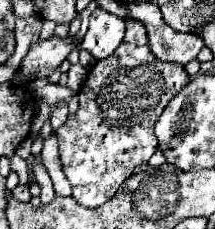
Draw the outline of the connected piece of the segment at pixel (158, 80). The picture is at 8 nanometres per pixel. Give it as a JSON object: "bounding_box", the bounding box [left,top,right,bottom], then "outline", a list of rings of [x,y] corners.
{"bounding_box":[56,20,190,208],"outline":[[[128,20],[126,36],[122,44],[116,48],[112,56],[98,60],[94,64],[94,68],[88,74],[86,84],[78,92],[80,106],[76,114],[70,116],[56,130],[62,170],[72,184],[72,196],[80,200],[82,206],[96,208],[108,202],[116,194],[116,190],[122,186],[122,182],[134,172],[134,168],[150,160],[150,156],[158,150],[158,140],[154,136],[154,124],[160,118],[162,110],[168,106],[168,102],[176,96],[176,92],[180,92],[188,82],[190,82],[190,76],[186,74],[184,66],[156,60],[148,48],[146,28],[138,20]]]}

